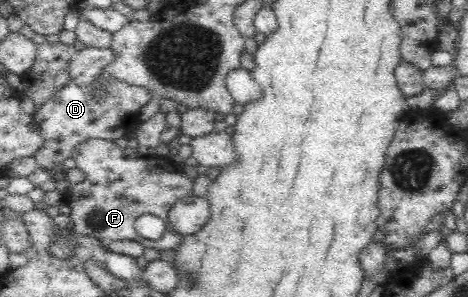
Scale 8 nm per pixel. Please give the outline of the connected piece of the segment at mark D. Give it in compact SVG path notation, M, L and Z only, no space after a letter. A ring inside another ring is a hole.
M86 47L82 51L78 51L71 59L68 66L70 75L69 81L55 93L54 97L48 99L36 108L34 113L34 122L39 124L40 133L44 138L44 144L34 158L38 167L51 171L57 165L61 165L65 159L72 157L77 145L83 144L87 140L117 140L126 137L129 134L138 130L141 124L139 118L139 109L143 105L147 105L151 100L151 92L141 86L129 85L128 82L121 81L119 78L113 78L107 74L107 69L110 64L116 60L116 55L108 49L96 49Z

